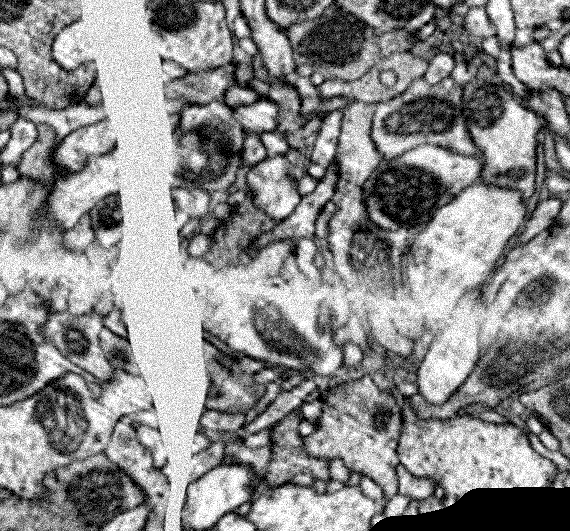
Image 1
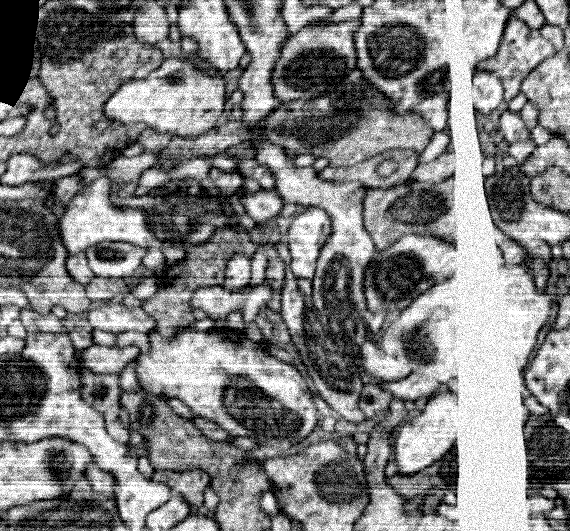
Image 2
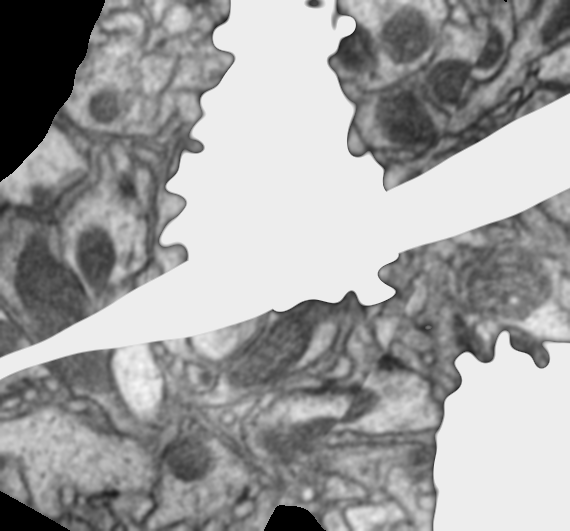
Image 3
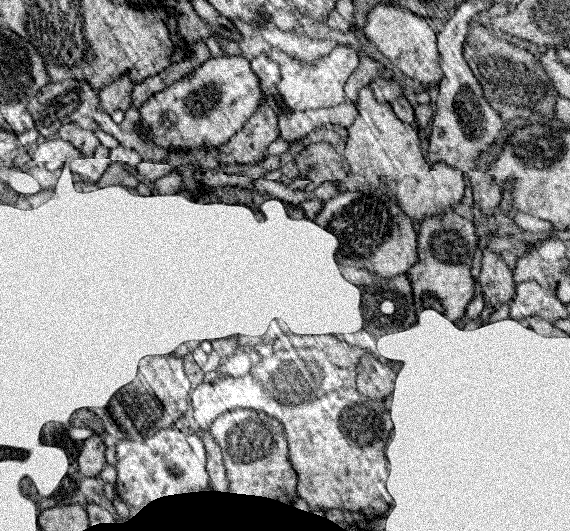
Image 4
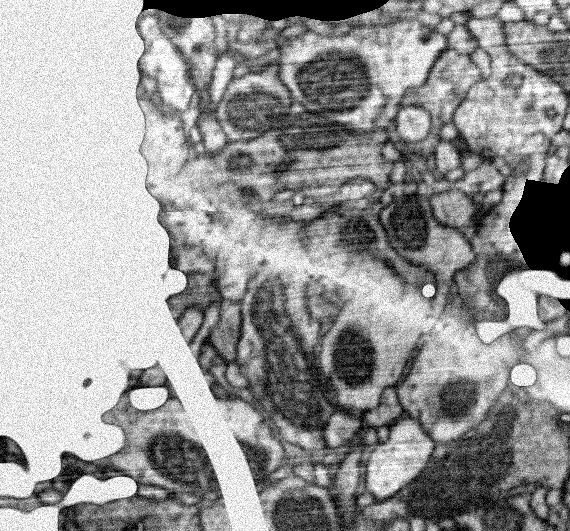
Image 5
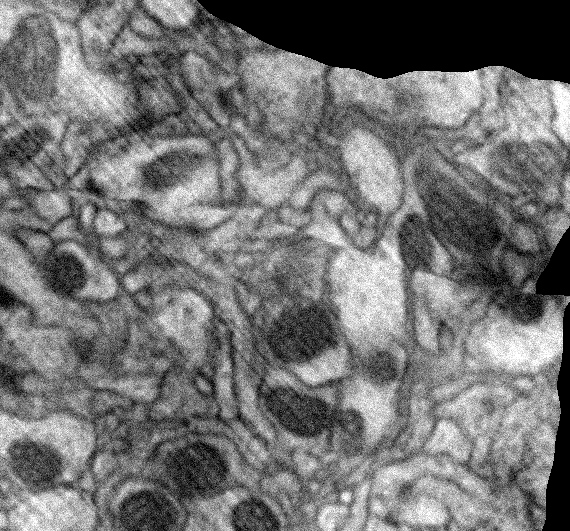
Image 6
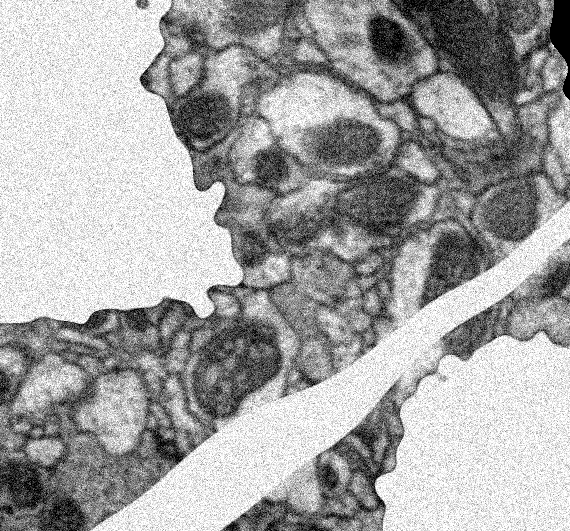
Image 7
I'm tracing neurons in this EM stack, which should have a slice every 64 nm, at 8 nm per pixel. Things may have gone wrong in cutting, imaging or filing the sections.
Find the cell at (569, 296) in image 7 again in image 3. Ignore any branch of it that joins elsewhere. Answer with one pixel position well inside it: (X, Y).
(212, 530)

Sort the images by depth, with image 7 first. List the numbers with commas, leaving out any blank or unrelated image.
7, 5, 2, 3, 1, 6, 4

